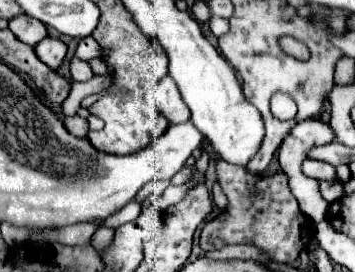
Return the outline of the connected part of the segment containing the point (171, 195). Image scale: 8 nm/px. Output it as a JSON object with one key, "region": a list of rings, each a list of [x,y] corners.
{"region":[[[191,179],[189,183],[185,183],[185,185],[179,185],[179,187],[169,185],[169,187],[165,189],[165,193],[163,193],[161,197],[157,197],[153,203],[155,203],[161,211],[165,211],[169,205],[175,205],[177,201],[181,201],[181,199],[185,197],[185,193],[187,193],[193,185],[195,185],[195,183],[193,183],[193,179]]]}

